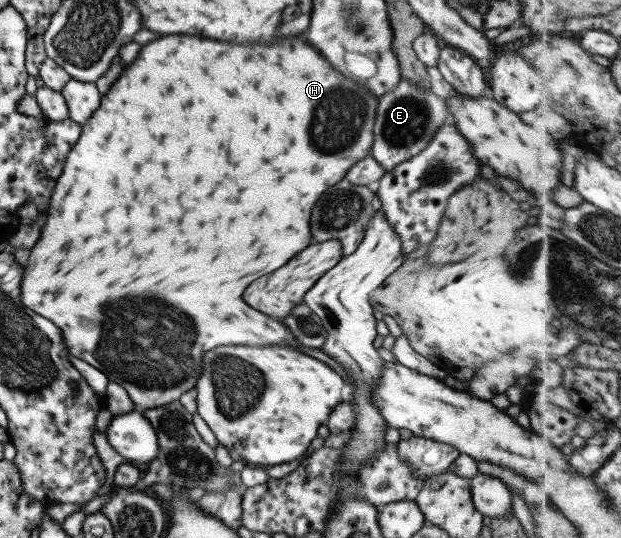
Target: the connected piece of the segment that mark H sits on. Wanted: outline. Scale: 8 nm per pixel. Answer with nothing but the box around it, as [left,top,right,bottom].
[20,36,378,410]

